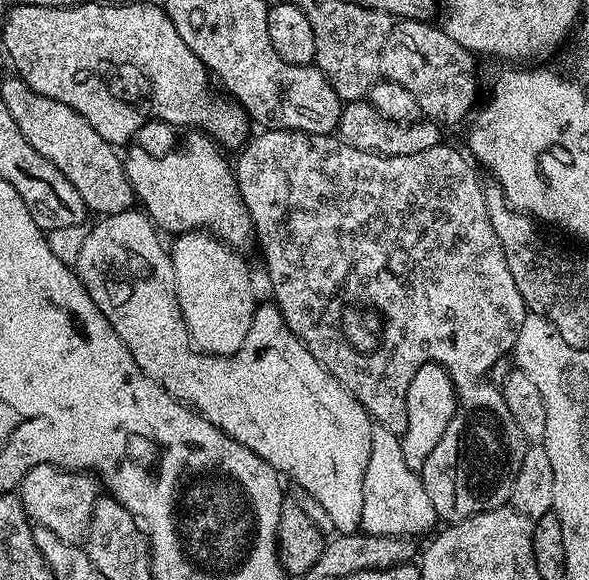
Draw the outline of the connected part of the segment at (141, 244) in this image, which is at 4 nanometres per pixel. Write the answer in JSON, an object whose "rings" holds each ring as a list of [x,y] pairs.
{"rings":[[[127,210],[120,214],[101,217],[97,222],[99,224],[94,229],[91,227],[87,231],[84,238],[84,246],[80,249],[80,258],[76,265],[78,278],[81,284],[88,290],[92,302],[96,302],[96,306],[100,306],[100,314],[104,314],[104,318],[108,318],[112,330],[116,330],[116,334],[120,334],[124,346],[128,346],[132,358],[136,358],[136,362],[140,368],[149,376],[154,377],[163,388],[167,388],[176,399],[182,401],[184,404],[189,404],[194,411],[200,413],[208,422],[212,422],[216,427],[221,428],[223,432],[227,432],[236,442],[248,446],[248,450],[252,450],[257,456],[267,460],[273,466],[275,472],[281,474],[283,477],[291,476],[294,479],[292,480],[293,483],[302,487],[308,494],[314,497],[316,502],[324,508],[328,517],[332,518],[332,528],[335,533],[358,532],[364,508],[364,474],[368,470],[368,458],[372,454],[372,430],[375,427],[366,407],[355,396],[352,396],[350,391],[344,388],[339,380],[335,380],[323,368],[322,363],[318,361],[318,357],[312,355],[306,349],[305,344],[298,341],[296,334],[292,334],[292,330],[284,322],[278,305],[273,302],[259,303],[255,307],[254,321],[248,330],[248,338],[244,338],[246,348],[242,348],[242,356],[238,356],[234,360],[209,360],[207,356],[202,355],[197,348],[192,346],[192,341],[188,334],[188,326],[184,322],[182,311],[178,305],[174,267],[170,261],[167,245],[162,245],[161,238],[163,239],[163,237],[160,235],[154,221],[146,215],[145,211]]]}

